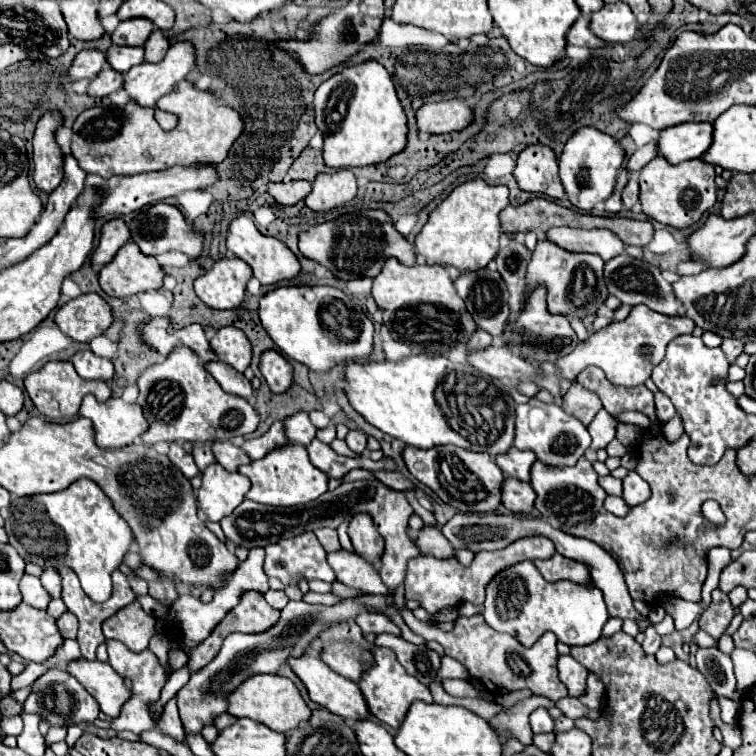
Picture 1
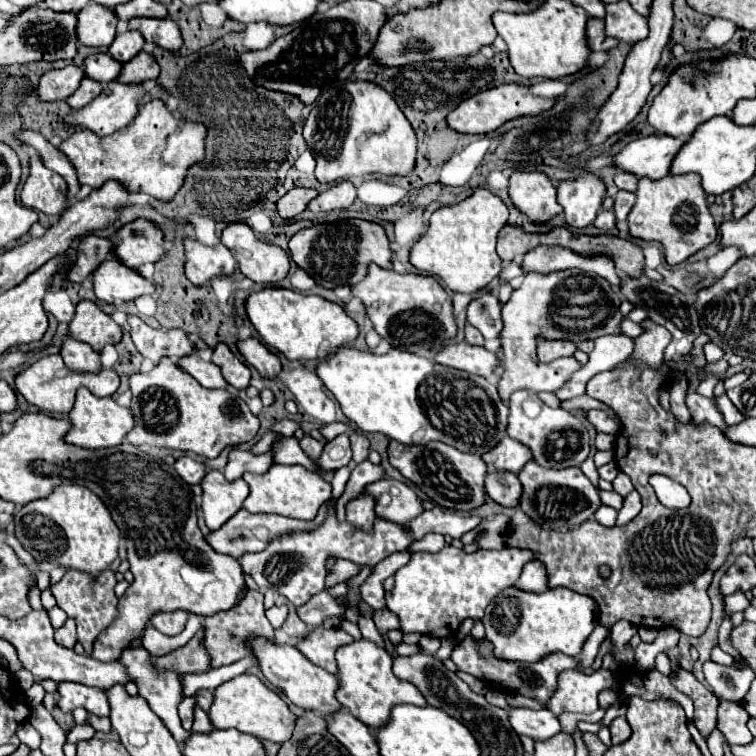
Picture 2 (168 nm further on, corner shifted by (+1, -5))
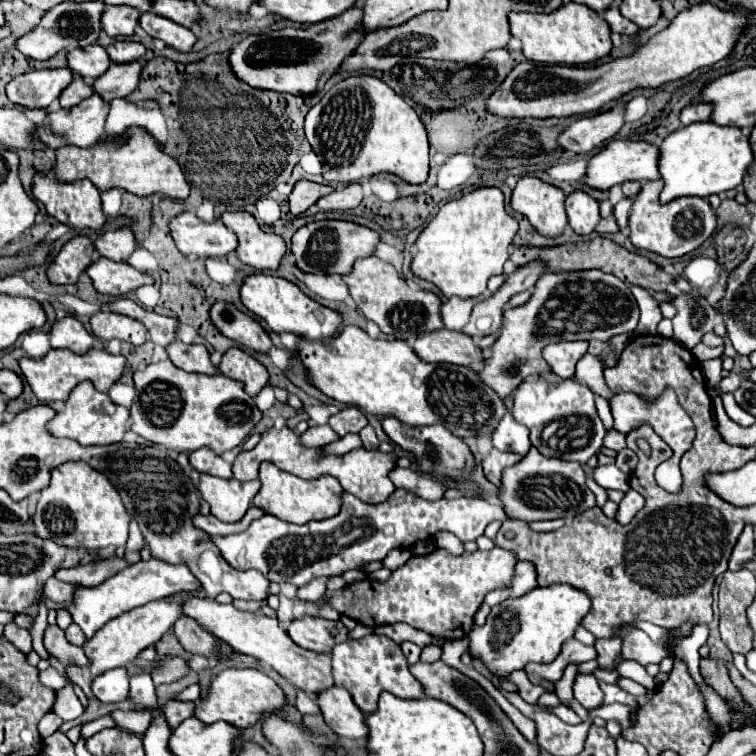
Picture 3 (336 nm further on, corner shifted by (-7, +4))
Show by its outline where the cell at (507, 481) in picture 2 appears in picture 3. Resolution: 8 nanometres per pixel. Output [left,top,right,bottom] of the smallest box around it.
[482,450,520,486]

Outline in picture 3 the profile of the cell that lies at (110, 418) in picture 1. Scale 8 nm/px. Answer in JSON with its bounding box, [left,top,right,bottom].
[48,380,130,446]

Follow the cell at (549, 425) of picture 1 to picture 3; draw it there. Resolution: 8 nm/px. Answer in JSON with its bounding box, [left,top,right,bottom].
[512,380,606,464]

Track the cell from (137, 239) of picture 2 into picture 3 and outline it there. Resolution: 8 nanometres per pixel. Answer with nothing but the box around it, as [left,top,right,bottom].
[94,226,138,262]

